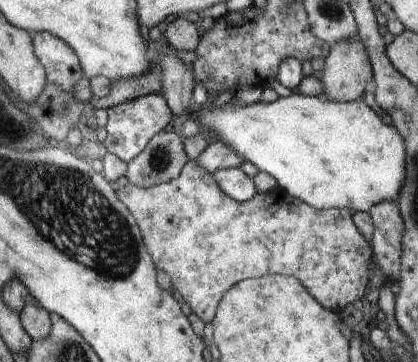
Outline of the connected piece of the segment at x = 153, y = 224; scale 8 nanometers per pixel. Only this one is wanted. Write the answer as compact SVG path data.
M189 160L183 167L181 174L176 179L169 181L165 184L160 184L154 187L141 188L137 185L129 183L125 187L116 187L116 195L118 199L129 209L129 212L133 215L141 236L143 237L143 243L145 243L145 249L149 251L153 263L155 263L155 270L163 271L169 275L169 279L173 281L173 287L181 293L185 303L191 307L191 310L197 317L201 317L205 324L212 322L216 315L216 309L218 308L223 295L231 289L231 285L235 285L237 281L241 279L255 279L255 277L261 277L265 273L285 273L285 275L293 275L301 281L301 285L305 285L305 289L309 289L309 293L315 297L321 306L335 312L338 316L345 310L347 305L355 301L363 299L365 295L365 289L369 283L371 276L370 265L372 258L372 248L370 242L363 237L359 229L353 222L353 212L346 208L328 208L328 209L314 209L307 203L296 199L295 197L288 196L282 192L274 191L267 193L257 193L251 201L237 202L231 199L229 195L223 193L223 189L215 183L213 175L209 175L207 171L203 171L199 165L195 165L195 161Z

